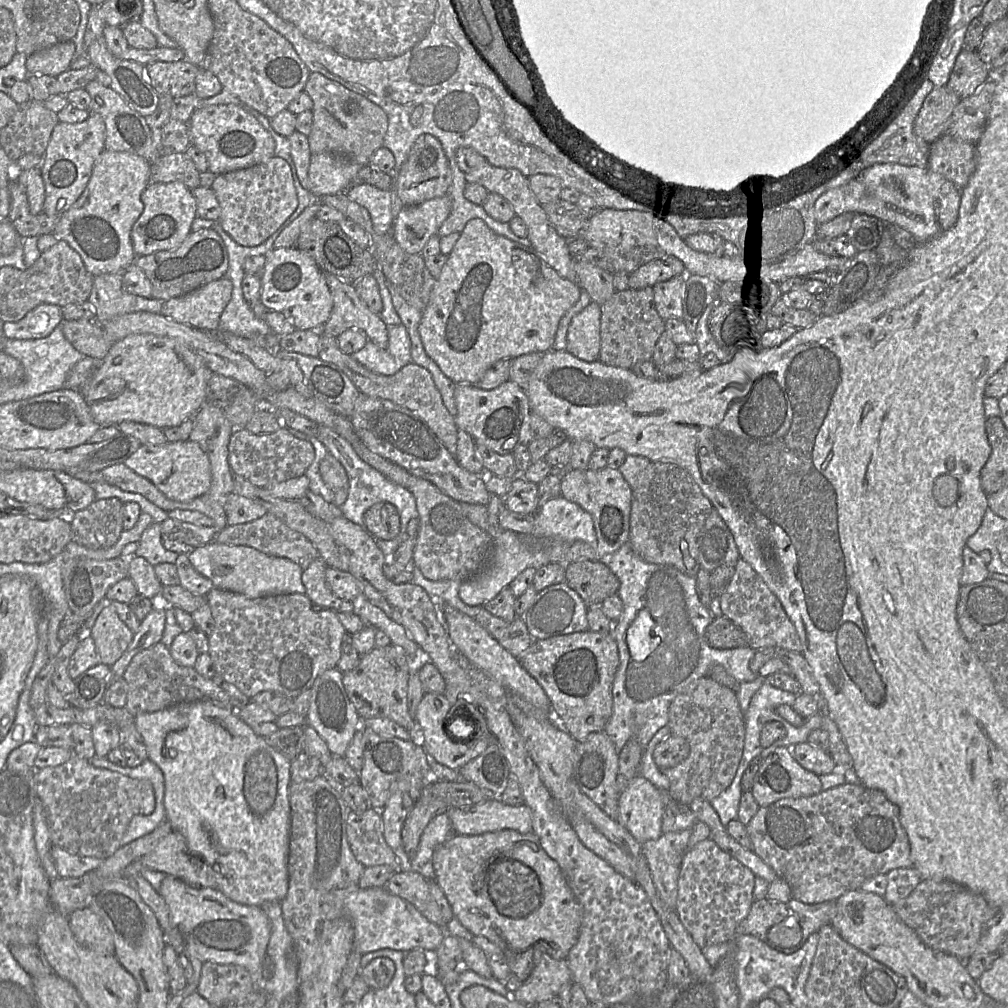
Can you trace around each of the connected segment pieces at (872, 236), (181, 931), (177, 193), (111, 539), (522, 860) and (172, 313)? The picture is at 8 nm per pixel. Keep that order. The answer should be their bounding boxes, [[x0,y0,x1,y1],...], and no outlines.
[[845,214,882,253],[158,876,271,990],[131,183,196,256],[69,498,123,549],[433,829,582,981],[160,277,231,332]]

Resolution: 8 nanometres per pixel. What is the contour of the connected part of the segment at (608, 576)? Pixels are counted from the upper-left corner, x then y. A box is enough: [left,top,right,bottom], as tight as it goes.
[565,560,620,606]

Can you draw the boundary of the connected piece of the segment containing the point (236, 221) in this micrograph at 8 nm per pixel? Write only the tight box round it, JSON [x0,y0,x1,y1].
[211,156,297,247]

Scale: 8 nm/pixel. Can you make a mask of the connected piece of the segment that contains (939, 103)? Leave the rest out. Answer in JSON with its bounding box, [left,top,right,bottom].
[914,86,961,143]

